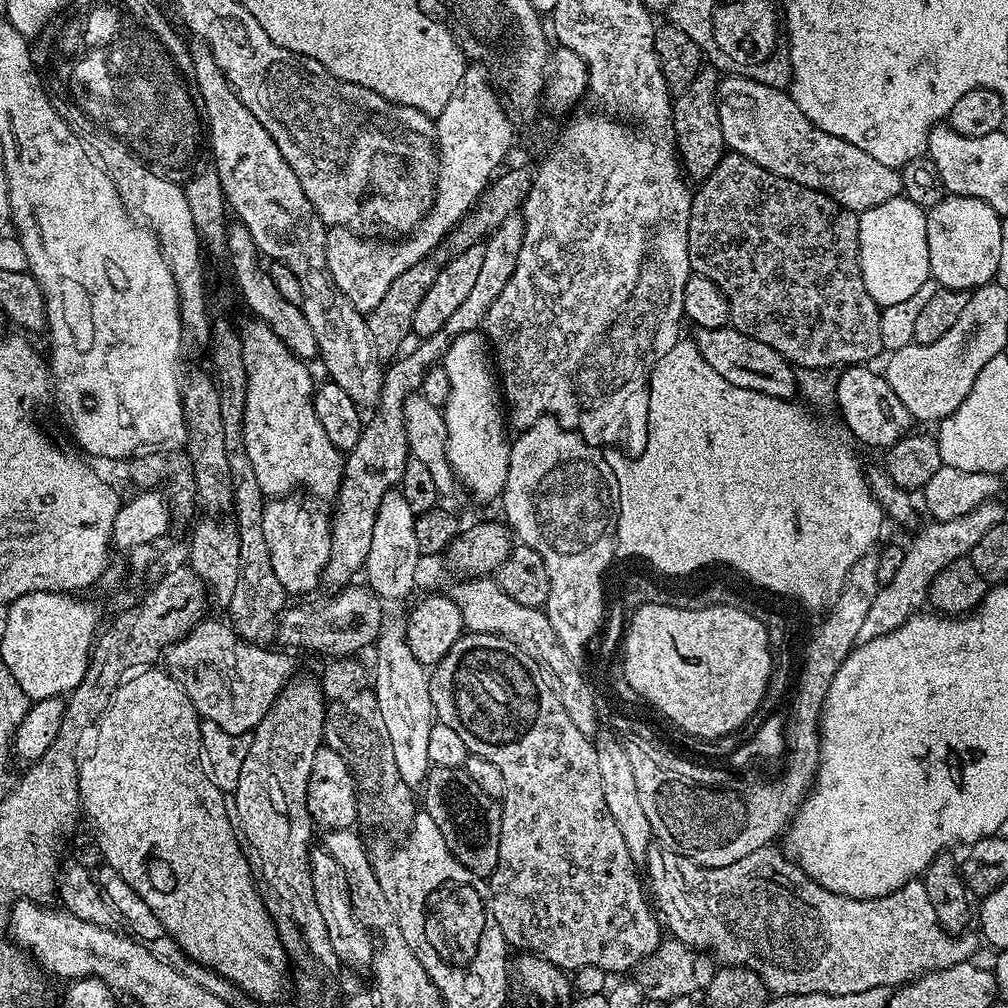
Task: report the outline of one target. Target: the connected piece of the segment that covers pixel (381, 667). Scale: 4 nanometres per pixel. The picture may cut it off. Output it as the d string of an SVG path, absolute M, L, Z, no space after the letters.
M385 615L381 622L381 630L375 643L376 650L376 685L374 691L378 710L382 710L382 722L386 722L386 730L390 734L390 746L394 746L394 763L398 765L398 774L414 790L419 789L425 778L428 776L428 770L431 765L429 755L429 739L431 728L434 723L434 713L432 710L432 699L428 689L429 673L425 665L414 658L414 652L408 645L408 625L405 617Z

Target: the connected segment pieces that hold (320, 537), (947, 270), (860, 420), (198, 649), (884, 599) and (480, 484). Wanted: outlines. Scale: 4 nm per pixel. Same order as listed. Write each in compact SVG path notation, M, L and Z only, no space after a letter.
M289 494L269 499L262 515L263 533L266 536L267 549L270 550L271 565L274 566L275 577L282 582L288 594L312 592L316 587L321 587L324 567L330 556L329 513L316 508L315 499L303 500L300 496L303 495Z
M945 195L938 206L927 209L926 236L931 277L939 287L969 291L996 277L1000 259L1002 218L988 203L969 196Z
M848 366L839 373L834 389L834 401L840 407L840 416L846 427L852 431L856 440L861 440L868 448L886 450L913 431L913 416L902 404L898 395L887 384L885 377L878 371L871 372L868 366Z
M202 620L182 639L169 645L162 660L201 719L212 721L235 736L249 735L293 679L296 662L288 654L272 652L242 639L229 623L222 622Z
M985 502L979 504L974 510L970 510L970 514L962 514L953 520L937 520L928 522L928 525L917 534L912 540L912 545L904 552L904 557L900 560L900 565L896 568L896 573L892 577L885 579L878 590L878 598L874 598L874 603L870 606L870 610L866 613L866 618L862 622L862 630L858 630L858 641L873 640L879 636L890 634L898 626L902 626L912 616L917 615L921 611L920 607L928 604L928 591L930 590L930 582L934 582L934 578L938 578L938 574L942 570L946 570L946 566L950 566L950 562L965 559L974 550L974 546L978 546L978 542L986 534L986 530L990 530L990 526L1005 523L1004 508L997 502Z
M483 331L467 332L452 337L452 345L444 353L442 366L450 374L450 392L447 403L443 406L446 434L448 435L447 454L452 472L465 488L473 492L480 500L492 500L501 495L506 486L506 470L510 470L509 429L506 427L506 408L502 403L502 388L490 359L490 344Z

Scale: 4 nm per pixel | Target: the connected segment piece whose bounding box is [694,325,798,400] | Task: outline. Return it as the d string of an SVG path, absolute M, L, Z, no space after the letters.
M729 325L720 328L699 328L695 334L694 343L699 359L709 363L732 386L762 392L780 400L793 399L797 395L798 376L793 365L772 346L758 342L757 339L750 338Z

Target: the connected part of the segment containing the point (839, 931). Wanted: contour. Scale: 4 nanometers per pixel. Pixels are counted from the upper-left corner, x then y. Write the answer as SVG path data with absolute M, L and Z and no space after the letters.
M660 846L649 848L647 879L667 931L669 928L671 935L688 947L708 953L717 965L754 970L769 993L776 996L841 996L875 988L891 989L926 972L946 970L975 957L974 937L952 935L939 924L922 879L912 880L896 892L876 900L859 900L826 890L811 880L795 860L781 852L776 846L759 848L754 854L746 854L746 858L738 858L738 862L730 862L730 866L703 868L677 852L669 852Z

